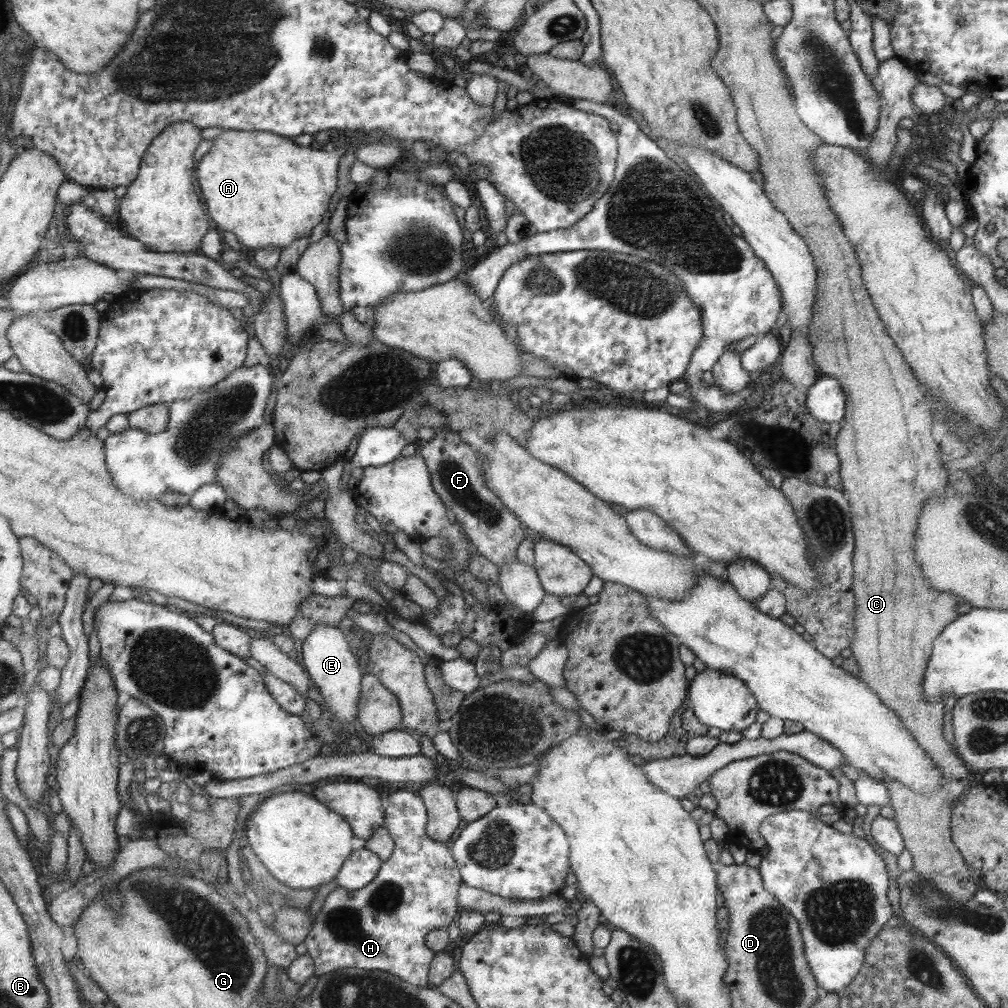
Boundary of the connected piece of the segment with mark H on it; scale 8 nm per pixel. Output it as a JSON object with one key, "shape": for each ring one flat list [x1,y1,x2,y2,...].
{"shape":[[399,790,387,796,385,828,393,839,391,854,380,864,376,877,359,890,336,888,331,891,306,934,305,952,314,962,313,978,338,969,381,970,402,979,410,986,429,988,429,967,433,952,425,943,430,930,446,927,459,913,458,888,462,880,447,843,435,841,426,833,425,803,415,791]]}

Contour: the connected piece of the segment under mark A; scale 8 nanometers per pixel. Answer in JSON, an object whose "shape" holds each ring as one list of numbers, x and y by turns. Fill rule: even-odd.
{"shape":[[224,130,212,139,211,149,199,160,196,184,203,195,203,202,206,202,207,214,215,222,219,233,234,234,243,247,254,251,270,246,283,249,291,242,309,236,311,228,321,222,323,212,327,210,335,192,337,160,337,152,297,146,287,138,281,140,279,135,272,132]]}

